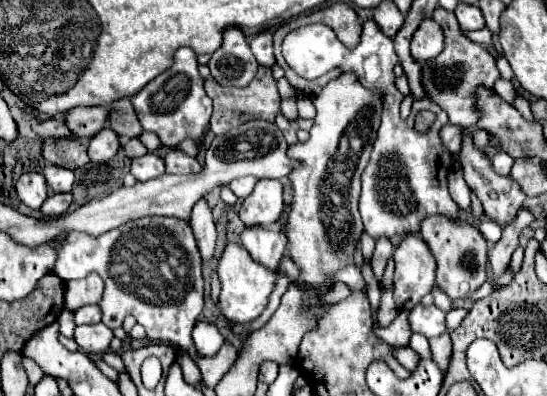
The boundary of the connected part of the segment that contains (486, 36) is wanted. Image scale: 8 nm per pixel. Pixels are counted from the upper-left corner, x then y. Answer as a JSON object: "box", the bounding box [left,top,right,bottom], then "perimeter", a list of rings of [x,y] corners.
{"box":[462,28,492,46],"perimeter":[[[488,28],[474,30],[474,32],[466,32],[466,30],[462,30],[462,34],[464,34],[470,42],[484,44],[484,46],[492,46],[492,34],[490,34],[490,30],[488,30]]]}

